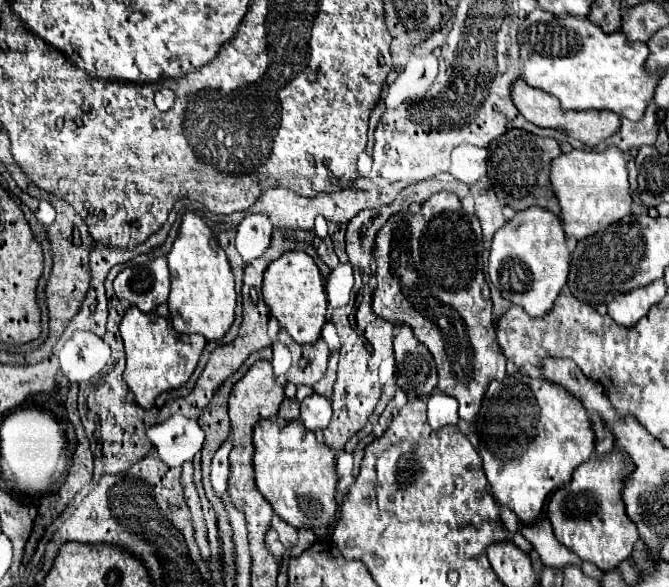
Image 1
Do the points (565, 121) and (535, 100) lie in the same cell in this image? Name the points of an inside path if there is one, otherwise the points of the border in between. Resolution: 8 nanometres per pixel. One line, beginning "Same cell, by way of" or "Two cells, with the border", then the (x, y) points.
Same cell, by way of (551, 110)

